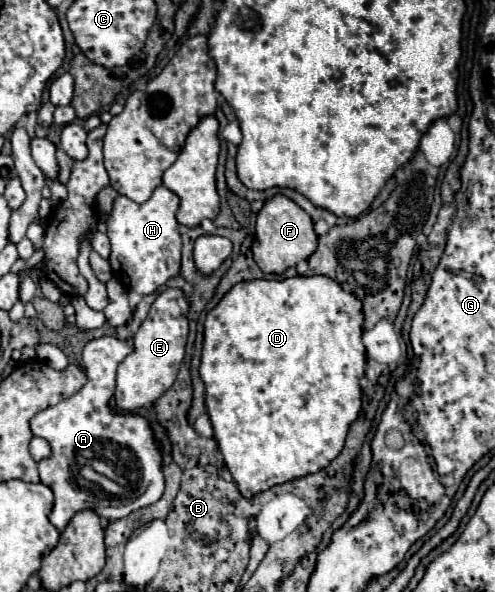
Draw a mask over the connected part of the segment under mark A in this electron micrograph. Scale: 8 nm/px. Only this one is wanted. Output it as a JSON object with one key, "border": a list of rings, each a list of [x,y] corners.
{"border":[[[115,336],[91,340],[83,348],[81,360],[87,382],[73,396],[39,412],[31,420],[33,434],[45,438],[53,448],[51,456],[39,462],[39,476],[55,494],[49,520],[57,530],[63,530],[81,510],[93,510],[109,522],[119,520],[143,506],[155,504],[165,490],[161,472],[163,454],[149,420],[109,408],[117,366],[131,352],[133,340],[119,340]]]}

